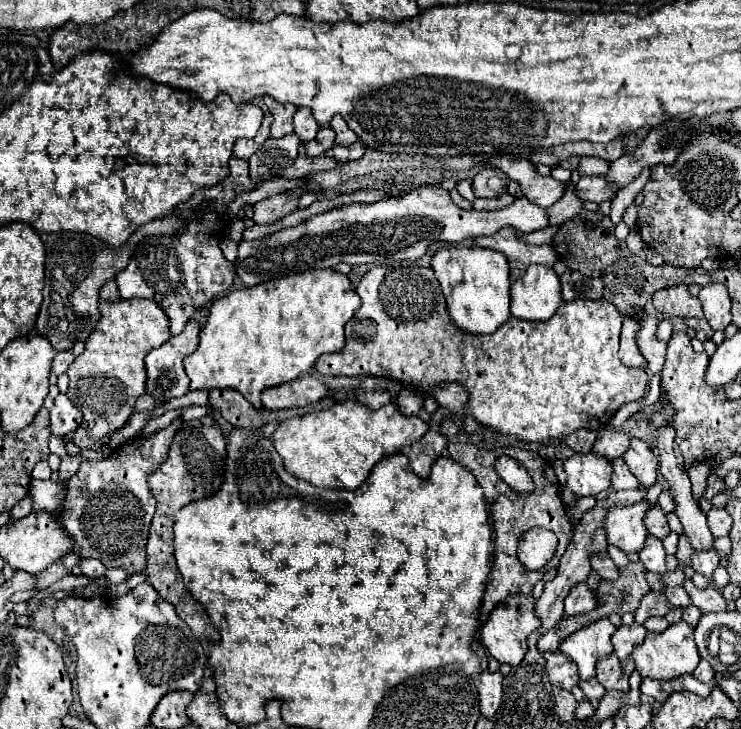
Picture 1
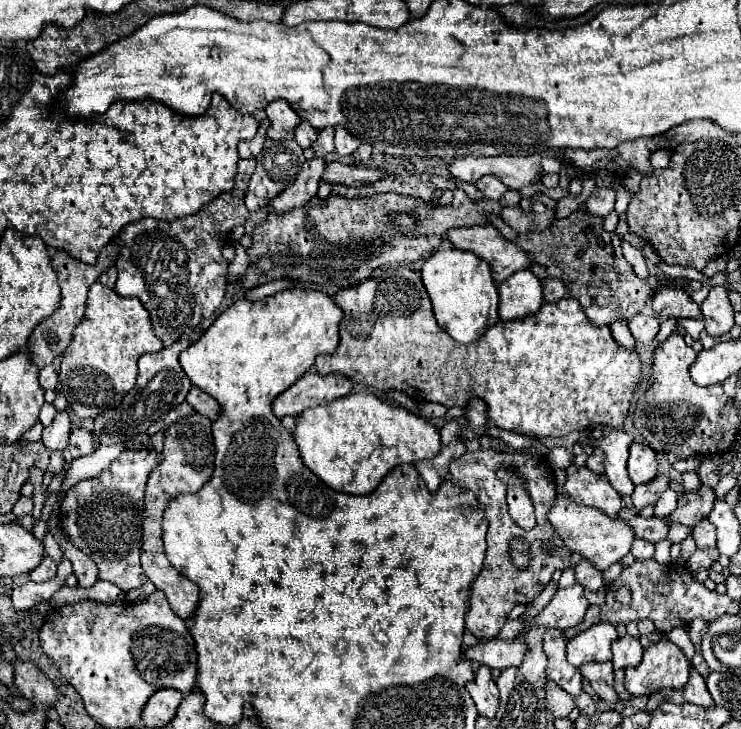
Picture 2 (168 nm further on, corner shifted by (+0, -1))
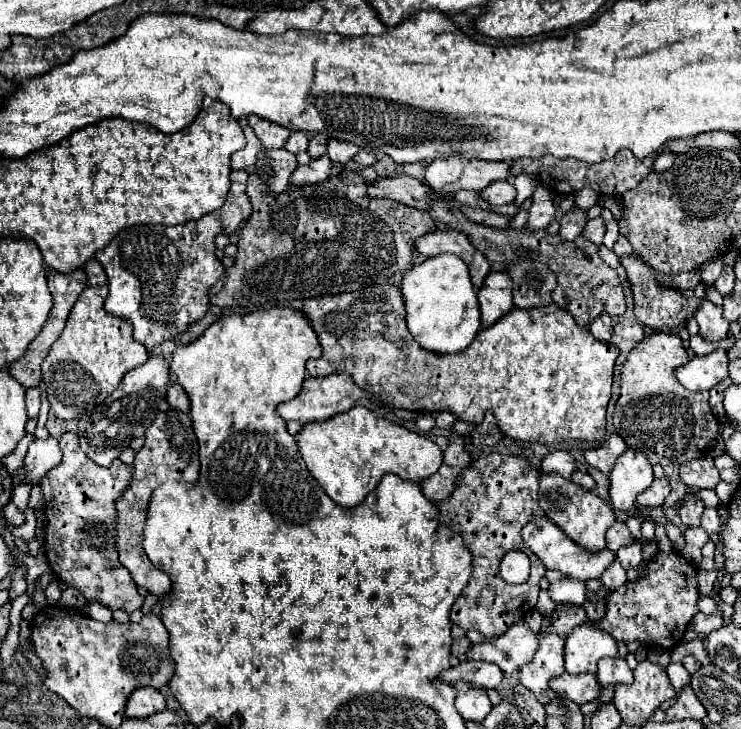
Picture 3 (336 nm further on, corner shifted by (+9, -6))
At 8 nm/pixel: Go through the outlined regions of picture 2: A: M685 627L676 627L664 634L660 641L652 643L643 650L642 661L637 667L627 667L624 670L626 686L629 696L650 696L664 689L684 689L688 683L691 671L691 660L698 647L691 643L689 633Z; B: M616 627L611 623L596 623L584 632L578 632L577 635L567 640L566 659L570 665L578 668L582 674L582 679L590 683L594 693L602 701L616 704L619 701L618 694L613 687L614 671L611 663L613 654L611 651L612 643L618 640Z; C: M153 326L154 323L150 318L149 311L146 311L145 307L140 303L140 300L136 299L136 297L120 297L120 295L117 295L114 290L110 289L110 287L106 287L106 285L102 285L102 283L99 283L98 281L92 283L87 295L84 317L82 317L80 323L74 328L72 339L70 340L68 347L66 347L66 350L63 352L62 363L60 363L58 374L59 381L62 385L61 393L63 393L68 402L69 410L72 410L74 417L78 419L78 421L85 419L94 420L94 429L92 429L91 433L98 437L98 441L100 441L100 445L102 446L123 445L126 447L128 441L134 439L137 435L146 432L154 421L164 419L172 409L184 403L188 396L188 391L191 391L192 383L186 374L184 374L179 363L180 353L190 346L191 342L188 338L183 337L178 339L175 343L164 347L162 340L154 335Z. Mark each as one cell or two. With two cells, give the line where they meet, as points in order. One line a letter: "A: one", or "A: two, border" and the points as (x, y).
A: two, border (665, 636), (680, 648), (690, 662)
B: two, border (610, 661), (586, 662), (578, 668)
C: two, border (163, 348), (144, 354), (136, 362), (134, 385), (119, 404), (92, 418)

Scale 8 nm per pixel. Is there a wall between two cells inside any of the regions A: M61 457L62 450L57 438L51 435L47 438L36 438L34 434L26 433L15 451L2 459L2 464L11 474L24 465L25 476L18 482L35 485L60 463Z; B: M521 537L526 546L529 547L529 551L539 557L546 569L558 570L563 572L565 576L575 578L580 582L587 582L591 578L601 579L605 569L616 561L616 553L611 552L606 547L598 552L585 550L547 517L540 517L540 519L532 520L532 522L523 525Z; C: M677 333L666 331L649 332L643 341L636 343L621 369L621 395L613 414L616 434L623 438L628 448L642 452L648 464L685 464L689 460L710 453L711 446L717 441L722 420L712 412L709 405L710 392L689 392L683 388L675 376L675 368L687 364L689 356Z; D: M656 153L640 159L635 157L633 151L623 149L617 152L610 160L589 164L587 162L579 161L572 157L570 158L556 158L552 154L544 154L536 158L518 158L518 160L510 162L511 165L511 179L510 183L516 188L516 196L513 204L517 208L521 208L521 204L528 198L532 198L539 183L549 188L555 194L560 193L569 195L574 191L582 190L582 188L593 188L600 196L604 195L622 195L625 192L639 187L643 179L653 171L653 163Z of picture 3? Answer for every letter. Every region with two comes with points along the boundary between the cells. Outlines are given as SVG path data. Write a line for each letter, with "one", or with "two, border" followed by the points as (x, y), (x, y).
A: two, border (36, 439), (26, 449), (23, 459), (24, 464)
B: one
C: one
D: two, border (511, 177), (519, 173), (533, 173), (540, 182)

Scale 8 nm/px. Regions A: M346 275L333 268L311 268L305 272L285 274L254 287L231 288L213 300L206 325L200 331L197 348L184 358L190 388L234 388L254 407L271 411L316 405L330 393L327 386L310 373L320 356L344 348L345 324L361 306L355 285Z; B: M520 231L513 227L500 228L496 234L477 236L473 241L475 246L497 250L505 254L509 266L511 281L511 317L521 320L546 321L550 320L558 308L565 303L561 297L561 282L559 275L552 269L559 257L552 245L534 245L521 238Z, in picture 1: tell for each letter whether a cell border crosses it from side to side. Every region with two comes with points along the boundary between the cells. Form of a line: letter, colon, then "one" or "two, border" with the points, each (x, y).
A: two, border (309, 374), (301, 375), (284, 383), (266, 388), (260, 394), (263, 406)
B: two, border (551, 267), (542, 264), (532, 264), (520, 277), (513, 281)

